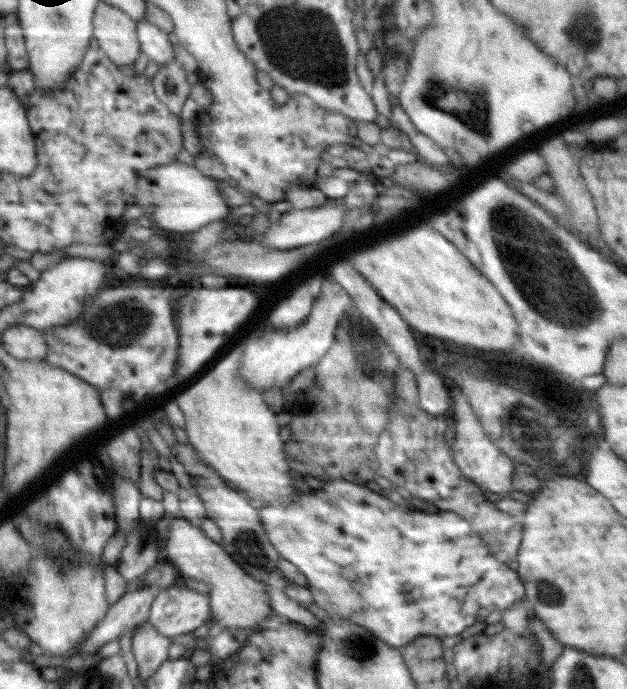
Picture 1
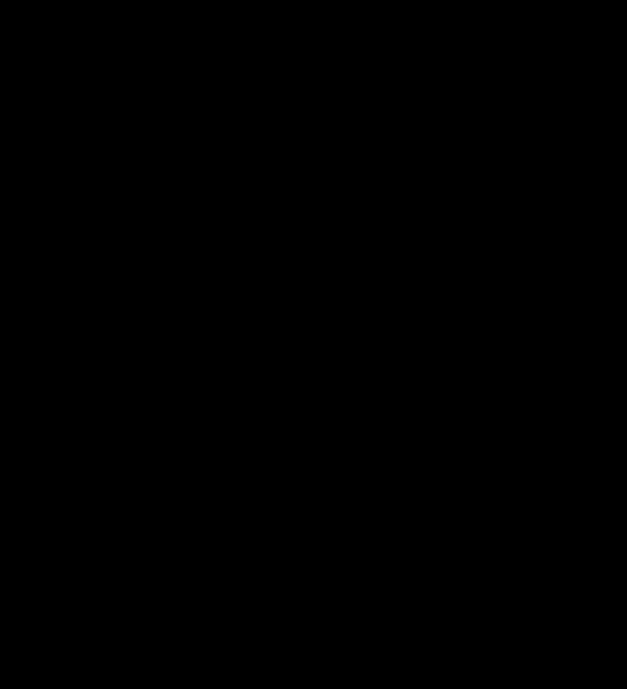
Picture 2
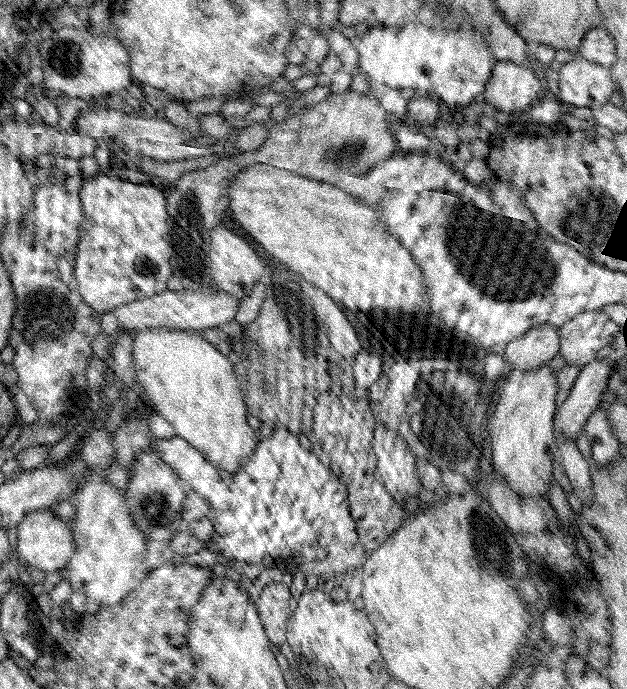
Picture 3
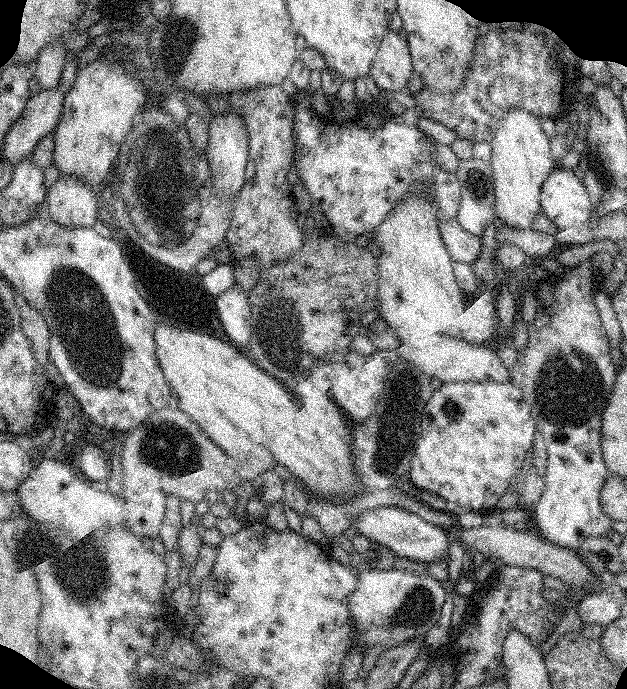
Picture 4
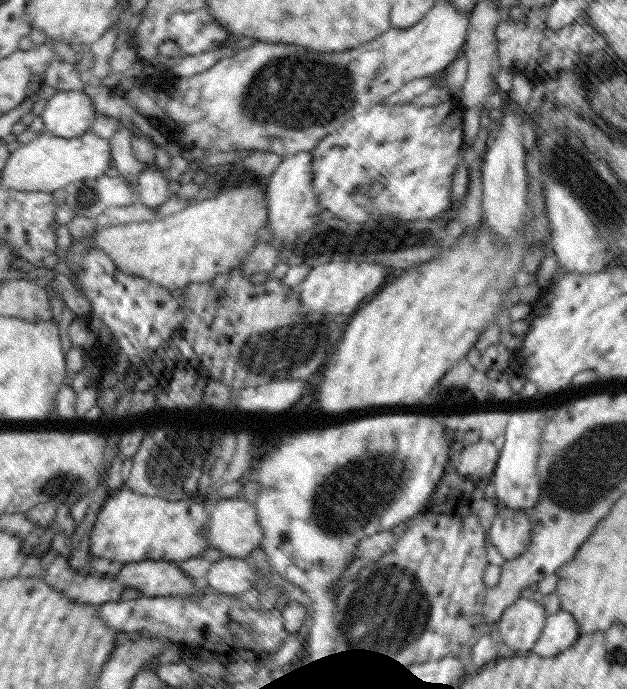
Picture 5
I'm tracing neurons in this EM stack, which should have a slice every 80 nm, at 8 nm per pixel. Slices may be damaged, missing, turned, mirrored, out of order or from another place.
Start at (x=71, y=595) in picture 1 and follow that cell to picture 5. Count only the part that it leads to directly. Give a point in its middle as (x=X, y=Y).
(x=78, y=8)

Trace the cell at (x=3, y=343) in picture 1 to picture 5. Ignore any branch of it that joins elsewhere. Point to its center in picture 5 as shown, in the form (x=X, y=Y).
(x=413, y=3)

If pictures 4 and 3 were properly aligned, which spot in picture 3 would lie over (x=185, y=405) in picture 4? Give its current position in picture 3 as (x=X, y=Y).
(x=367, y=214)

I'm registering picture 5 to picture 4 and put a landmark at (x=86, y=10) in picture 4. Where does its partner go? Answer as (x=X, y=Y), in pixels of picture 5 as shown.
(x=44, y=573)

